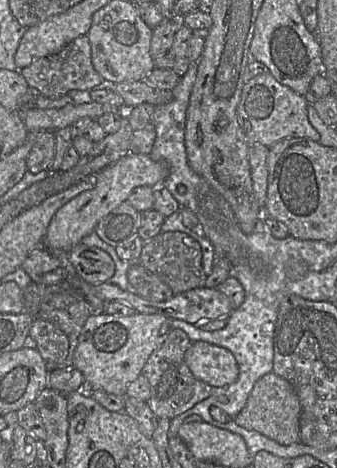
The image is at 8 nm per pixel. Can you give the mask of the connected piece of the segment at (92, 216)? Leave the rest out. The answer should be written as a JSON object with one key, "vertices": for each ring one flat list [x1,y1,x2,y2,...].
{"vertices":[[128,154,95,176,93,189,77,195,55,213,42,246,49,251,60,249,70,252,81,243,84,237,95,230,100,220,126,201,134,188,139,186,150,186,154,189,163,187,169,174,170,166,166,161,154,161,149,155]]}

